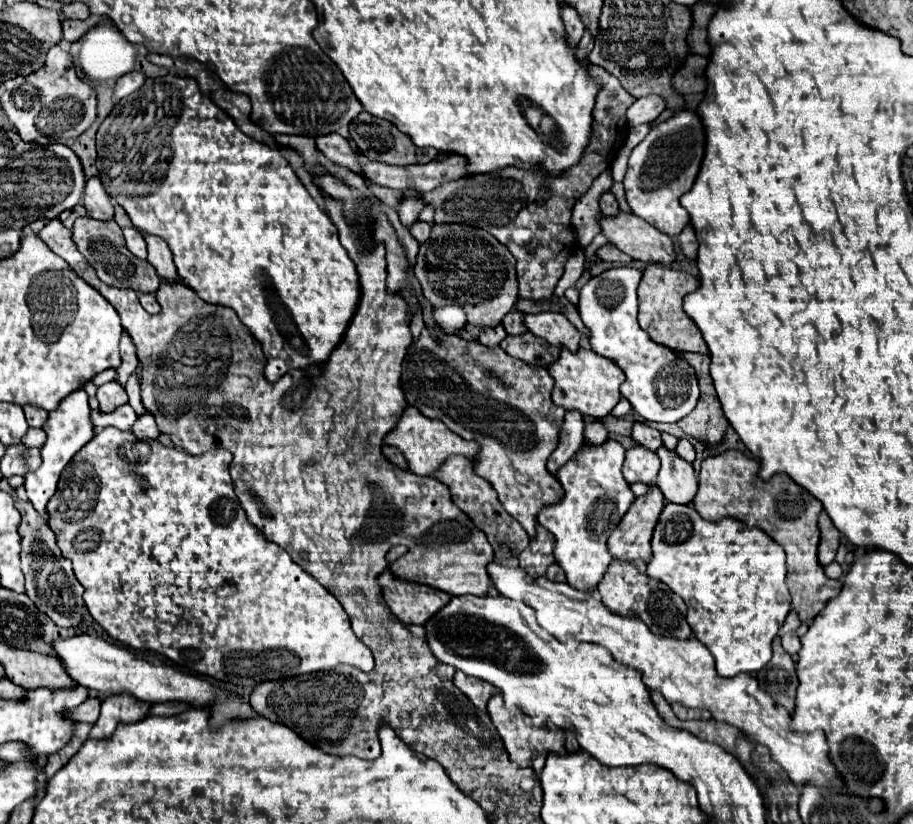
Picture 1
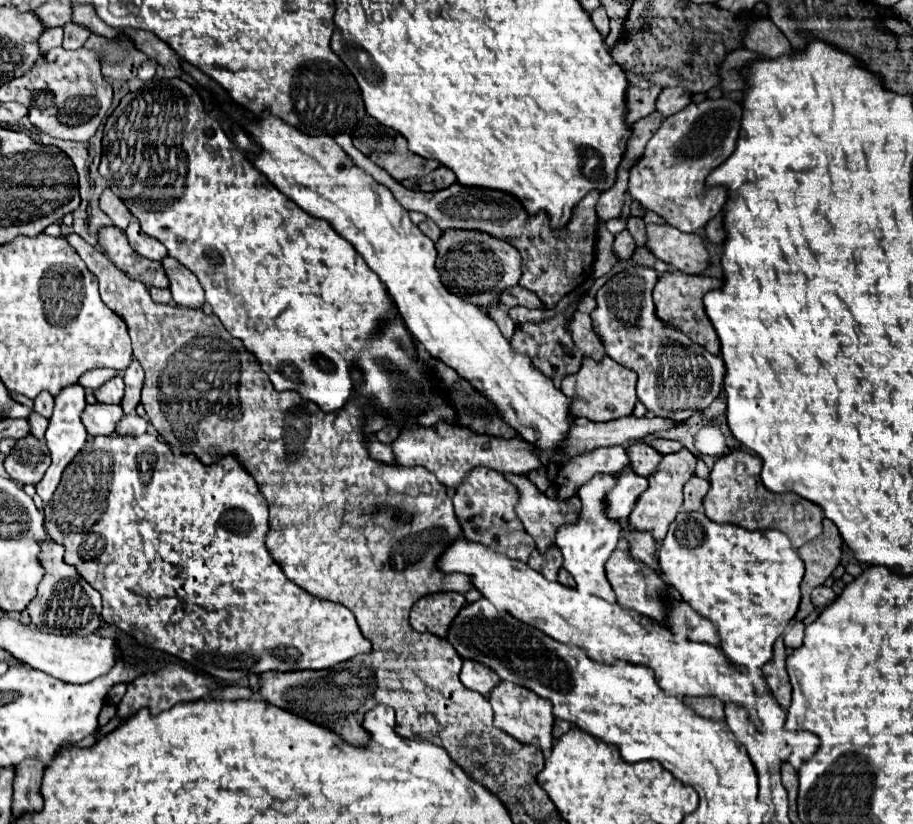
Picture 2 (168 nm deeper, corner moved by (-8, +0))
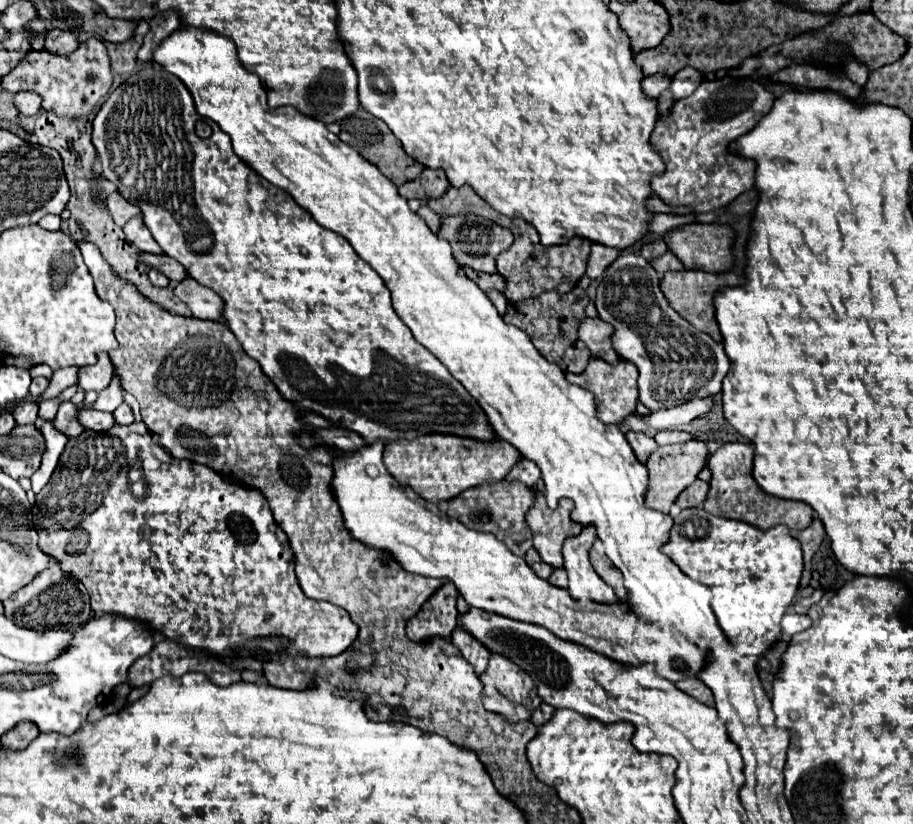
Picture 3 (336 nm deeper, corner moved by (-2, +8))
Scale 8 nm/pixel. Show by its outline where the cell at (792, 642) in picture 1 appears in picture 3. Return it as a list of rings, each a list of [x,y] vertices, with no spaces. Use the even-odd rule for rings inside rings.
[[[785,614],[783,622],[781,622],[781,630],[783,630],[783,634],[789,634],[789,636],[805,630],[803,618],[799,614]]]

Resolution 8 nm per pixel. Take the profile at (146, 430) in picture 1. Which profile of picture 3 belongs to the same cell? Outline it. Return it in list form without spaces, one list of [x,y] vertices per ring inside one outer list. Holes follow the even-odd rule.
[[[85,408],[77,418],[89,430],[107,430],[109,426],[115,426],[113,414],[99,412],[99,410],[93,410],[93,408]]]

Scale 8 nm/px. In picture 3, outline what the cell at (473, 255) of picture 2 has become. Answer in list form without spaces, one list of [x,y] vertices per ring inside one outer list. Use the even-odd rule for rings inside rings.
[[[453,216],[453,218],[443,218],[439,238],[449,240],[453,248],[453,258],[461,268],[471,268],[471,270],[481,270],[481,272],[497,272],[495,258],[505,252],[513,244],[513,234],[507,228],[501,228],[491,222],[491,226],[481,226],[481,224],[471,224],[469,220],[479,220],[477,216]]]

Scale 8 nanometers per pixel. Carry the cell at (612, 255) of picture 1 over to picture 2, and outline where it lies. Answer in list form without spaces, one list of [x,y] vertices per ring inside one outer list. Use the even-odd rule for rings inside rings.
[[[637,248],[637,252],[633,254],[633,260],[635,260],[639,266],[655,268],[659,274],[669,272],[669,266],[667,266],[665,262],[661,262],[657,256],[653,256],[653,252],[651,252],[651,250],[645,250],[645,248]]]

